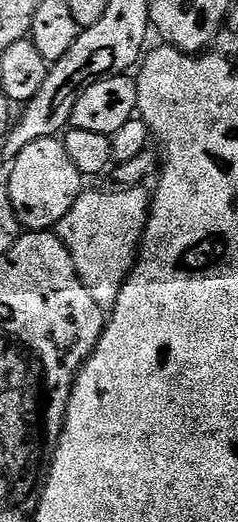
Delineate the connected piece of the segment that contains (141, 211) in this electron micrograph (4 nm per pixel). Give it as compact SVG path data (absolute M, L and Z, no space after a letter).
M137 186L117 187L116 192L81 191L78 202L70 206L70 214L66 214L66 218L62 218L62 222L54 229L74 258L74 266L78 270L82 286L86 286L87 292L94 297L94 302L98 302L98 306L105 310L111 310L118 302L118 294L122 294L122 286L136 264L140 242L144 239L144 231L148 225L148 213L152 210L152 196L149 189L148 192L146 189L147 187Z

